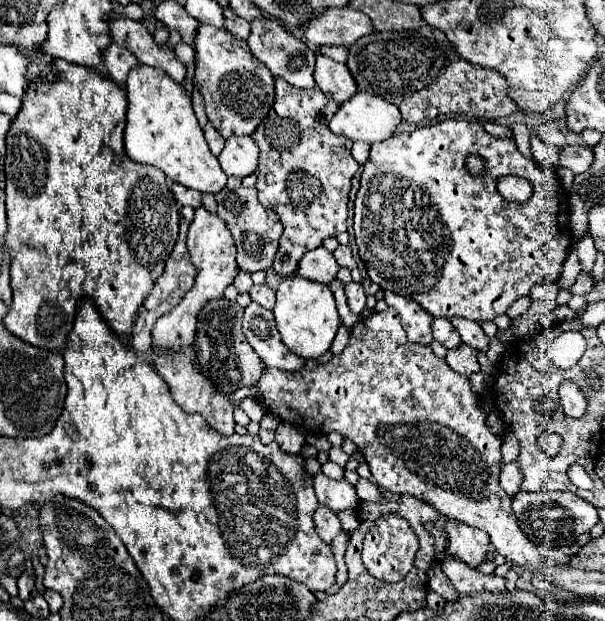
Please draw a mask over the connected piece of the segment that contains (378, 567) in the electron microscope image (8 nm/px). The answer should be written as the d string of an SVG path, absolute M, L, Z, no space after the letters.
M389 515L385 519L379 519L367 533L363 541L363 563L367 571L387 583L401 581L413 567L415 559L415 537L409 523L397 515Z

